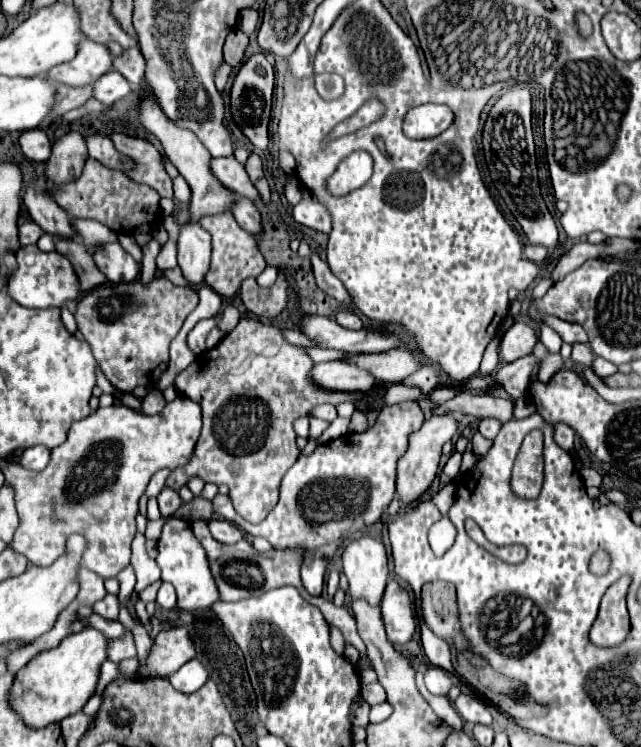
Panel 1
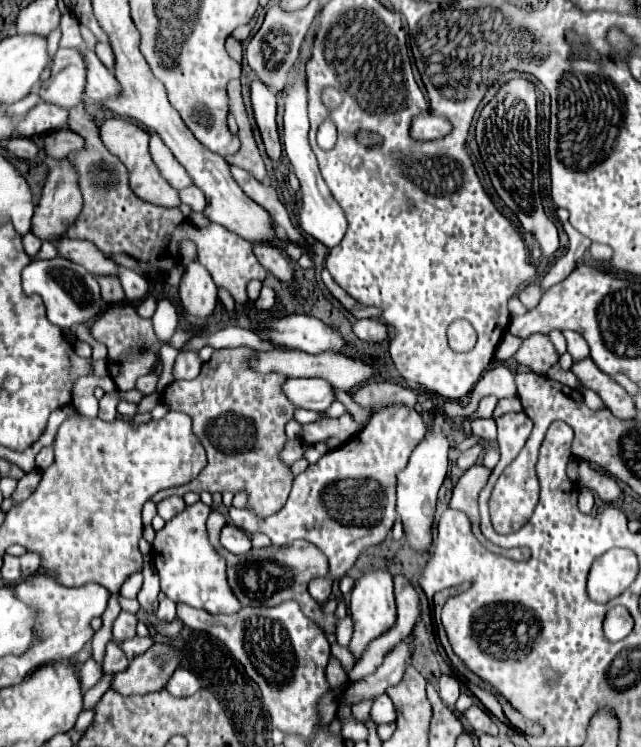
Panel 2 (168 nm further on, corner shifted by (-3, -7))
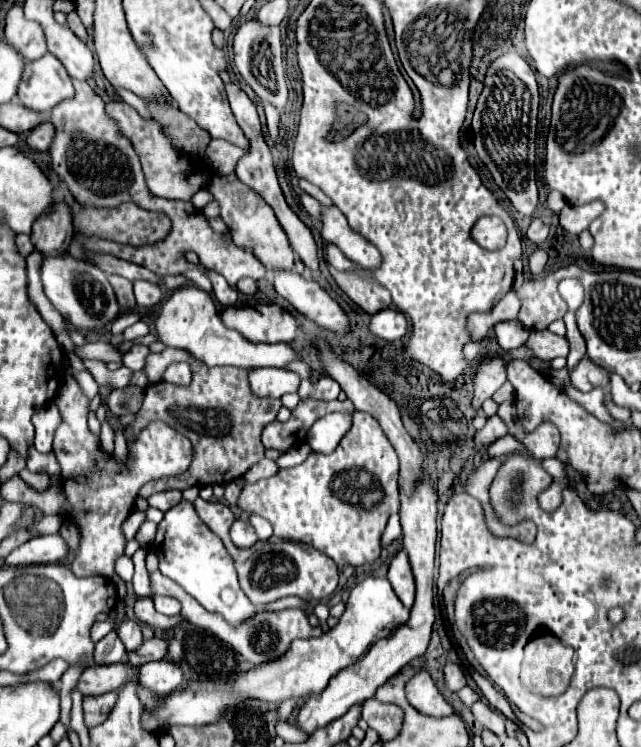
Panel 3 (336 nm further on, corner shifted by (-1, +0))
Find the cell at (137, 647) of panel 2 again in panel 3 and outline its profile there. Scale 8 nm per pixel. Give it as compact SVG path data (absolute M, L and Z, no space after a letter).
M153 637L149 641L143 641L143 645L137 649L137 659L129 659L131 665L139 667L143 663L149 663L149 661L157 661L157 659L165 659L167 657L167 643L159 637Z

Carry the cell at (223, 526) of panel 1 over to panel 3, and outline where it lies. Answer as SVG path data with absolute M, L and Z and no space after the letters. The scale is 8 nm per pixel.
M237 519L231 527L231 539L237 547L251 547L257 541L257 533L249 521Z

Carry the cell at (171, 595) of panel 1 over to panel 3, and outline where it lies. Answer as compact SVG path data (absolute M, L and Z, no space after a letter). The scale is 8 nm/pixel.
M157 595L157 597L153 597L153 601L155 601L155 609L163 615L179 615L181 613L181 603L173 597Z

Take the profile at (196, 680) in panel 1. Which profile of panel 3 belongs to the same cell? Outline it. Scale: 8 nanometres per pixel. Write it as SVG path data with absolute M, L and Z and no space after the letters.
M151 661L139 667L137 683L153 693L169 693L185 681L181 669L173 661Z

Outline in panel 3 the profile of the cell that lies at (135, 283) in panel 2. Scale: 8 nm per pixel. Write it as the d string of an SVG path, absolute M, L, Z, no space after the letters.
M135 281L133 285L135 285L135 297L137 297L139 309L151 309L161 303L163 289L159 285L149 281Z

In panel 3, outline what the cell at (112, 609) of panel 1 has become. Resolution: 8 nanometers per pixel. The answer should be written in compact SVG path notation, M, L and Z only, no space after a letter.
M125 619L117 631L119 639L123 641L127 651L135 651L141 643L143 643L143 635L141 635L141 625L135 619Z

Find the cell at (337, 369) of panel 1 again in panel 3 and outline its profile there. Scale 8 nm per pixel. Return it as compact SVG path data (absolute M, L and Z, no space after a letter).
M279 367L247 369L247 379L257 397L283 397L285 393L295 393L299 387L299 375Z

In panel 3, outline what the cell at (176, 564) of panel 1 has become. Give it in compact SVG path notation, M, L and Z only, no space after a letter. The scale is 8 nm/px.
M183 499L179 505L165 513L151 551L159 555L159 571L179 583L207 611L221 613L223 619L229 619L231 625L245 623L245 619L251 619L257 613L257 607L249 603L237 583L233 559L227 553L223 541L199 519L189 501Z

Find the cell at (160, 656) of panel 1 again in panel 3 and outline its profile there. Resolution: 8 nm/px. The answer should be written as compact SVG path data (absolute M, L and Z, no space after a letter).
M113 663L113 665L93 665L83 671L75 689L87 695L103 695L109 691L117 691L129 679L135 679L137 671L129 663Z

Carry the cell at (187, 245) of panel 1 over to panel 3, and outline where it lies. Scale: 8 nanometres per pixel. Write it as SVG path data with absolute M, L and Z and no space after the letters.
M181 287L175 291L165 305L161 307L161 313L155 321L157 337L165 347L175 347L187 351L193 359L213 367L213 365L233 365L243 369L253 367L283 367L297 357L297 353L287 343L277 345L263 345L263 343L249 343L243 339L237 331L227 329L217 313L217 307L207 291L201 291L197 287Z

